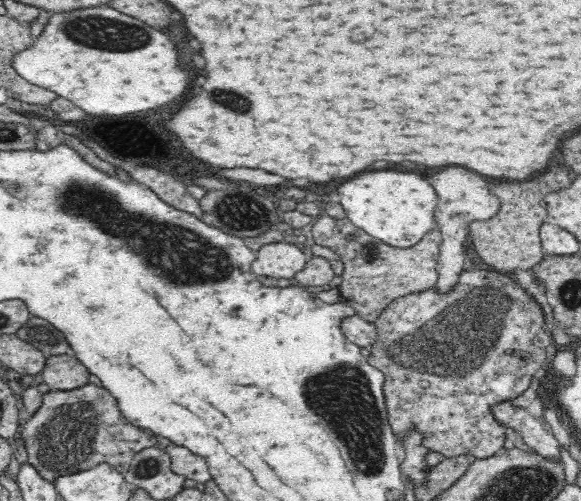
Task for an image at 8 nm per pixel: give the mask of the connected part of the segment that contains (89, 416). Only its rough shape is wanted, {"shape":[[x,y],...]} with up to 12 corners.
{"shape":[[103,386],[50,390],[22,428],[53,485],[157,443]]}

